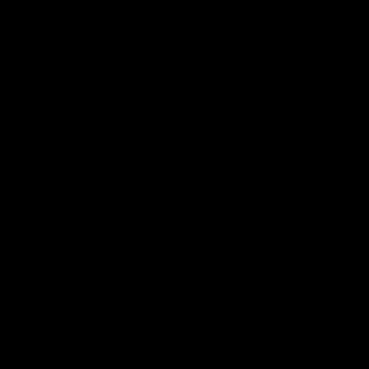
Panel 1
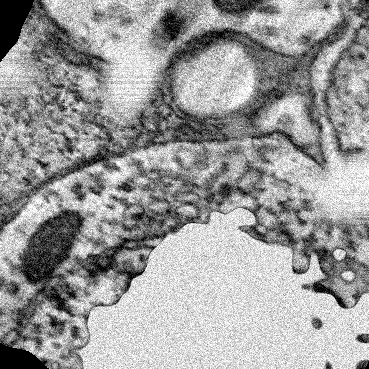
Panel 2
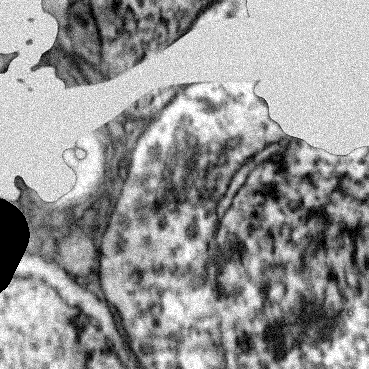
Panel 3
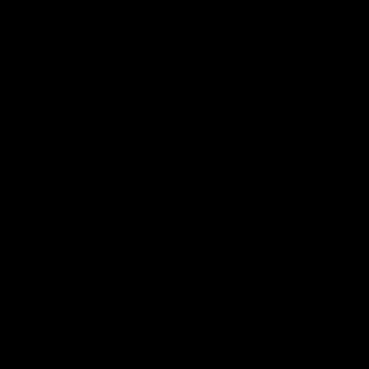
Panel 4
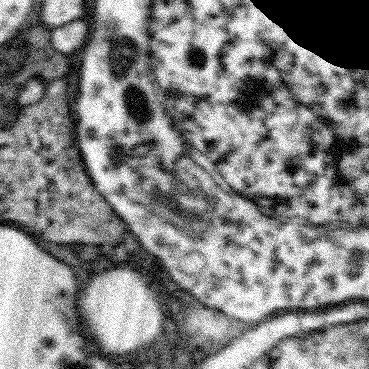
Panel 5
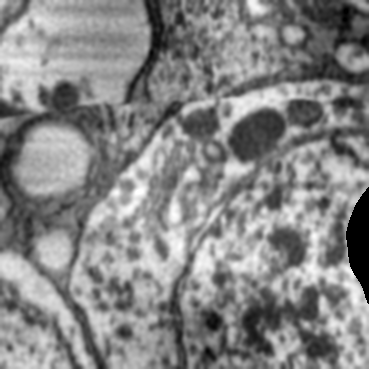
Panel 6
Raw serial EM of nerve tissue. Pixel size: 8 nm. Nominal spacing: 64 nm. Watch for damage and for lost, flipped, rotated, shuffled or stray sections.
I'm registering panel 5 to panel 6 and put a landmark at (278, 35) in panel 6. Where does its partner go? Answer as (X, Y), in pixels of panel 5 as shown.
(37, 103)

